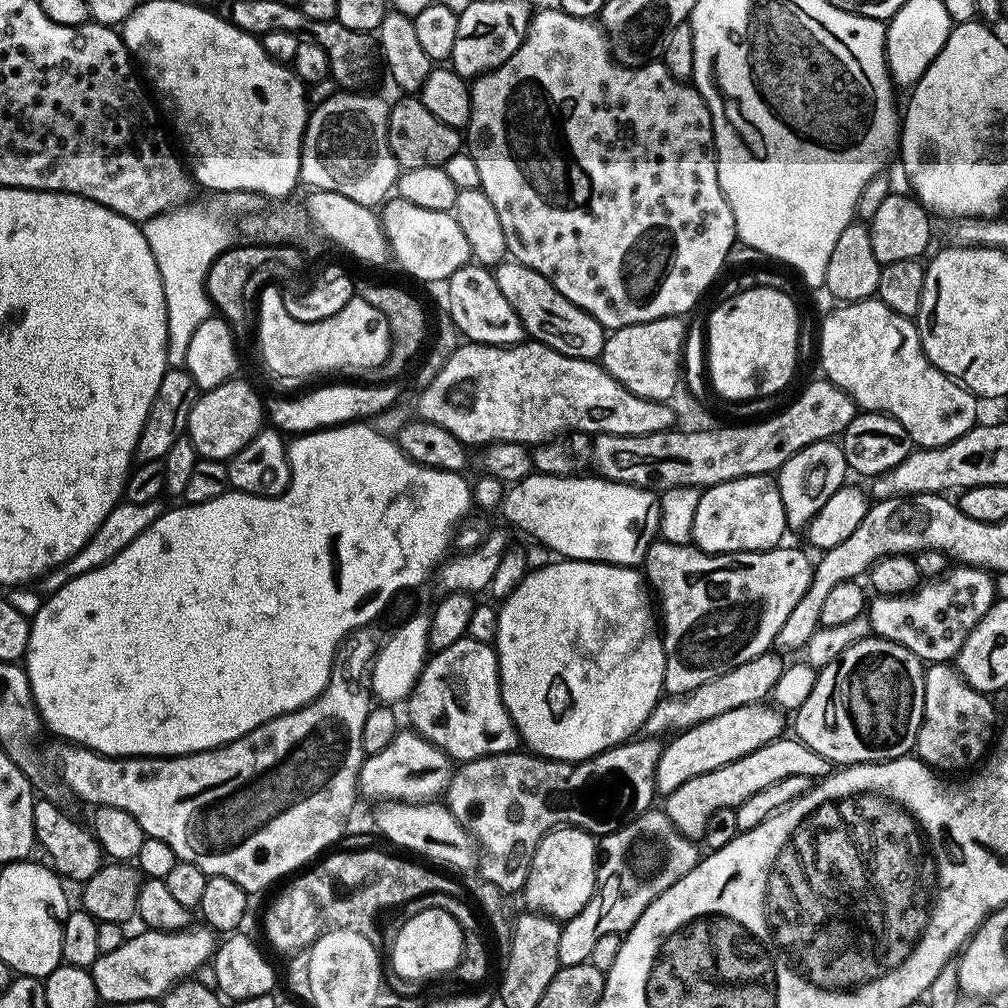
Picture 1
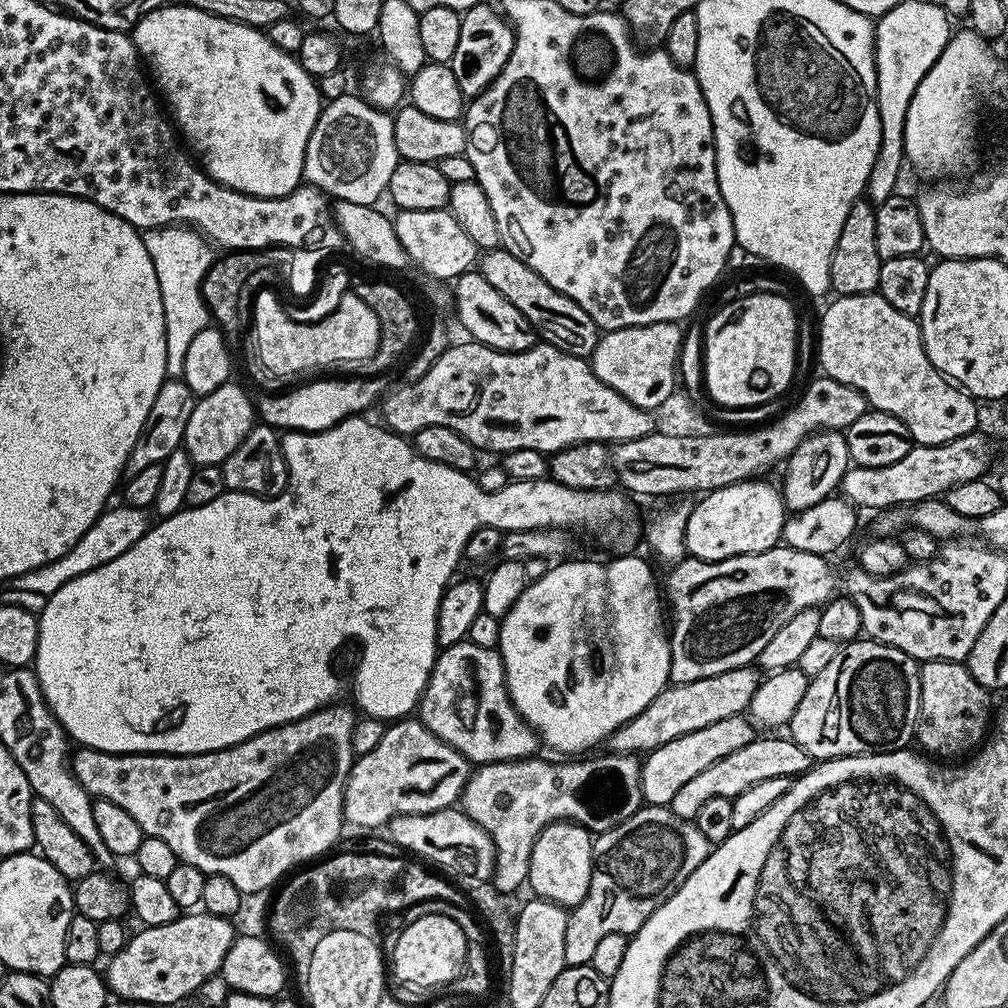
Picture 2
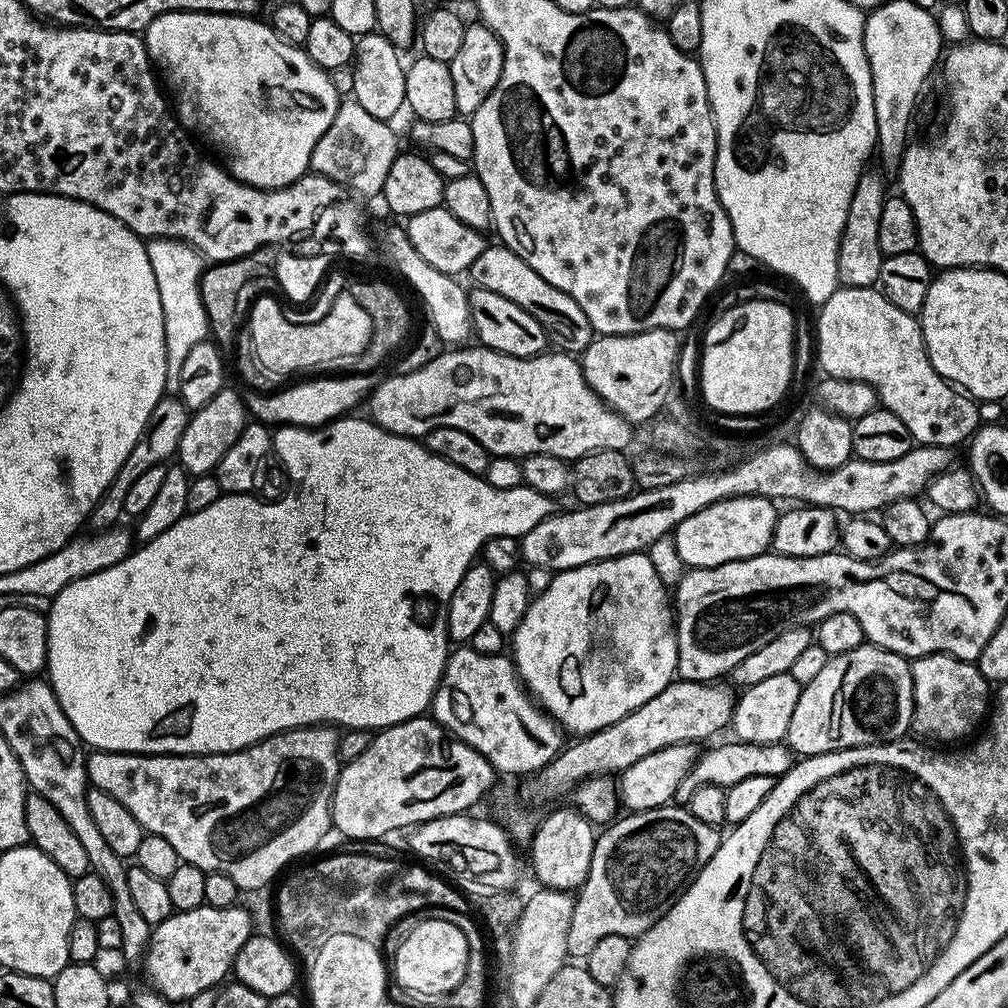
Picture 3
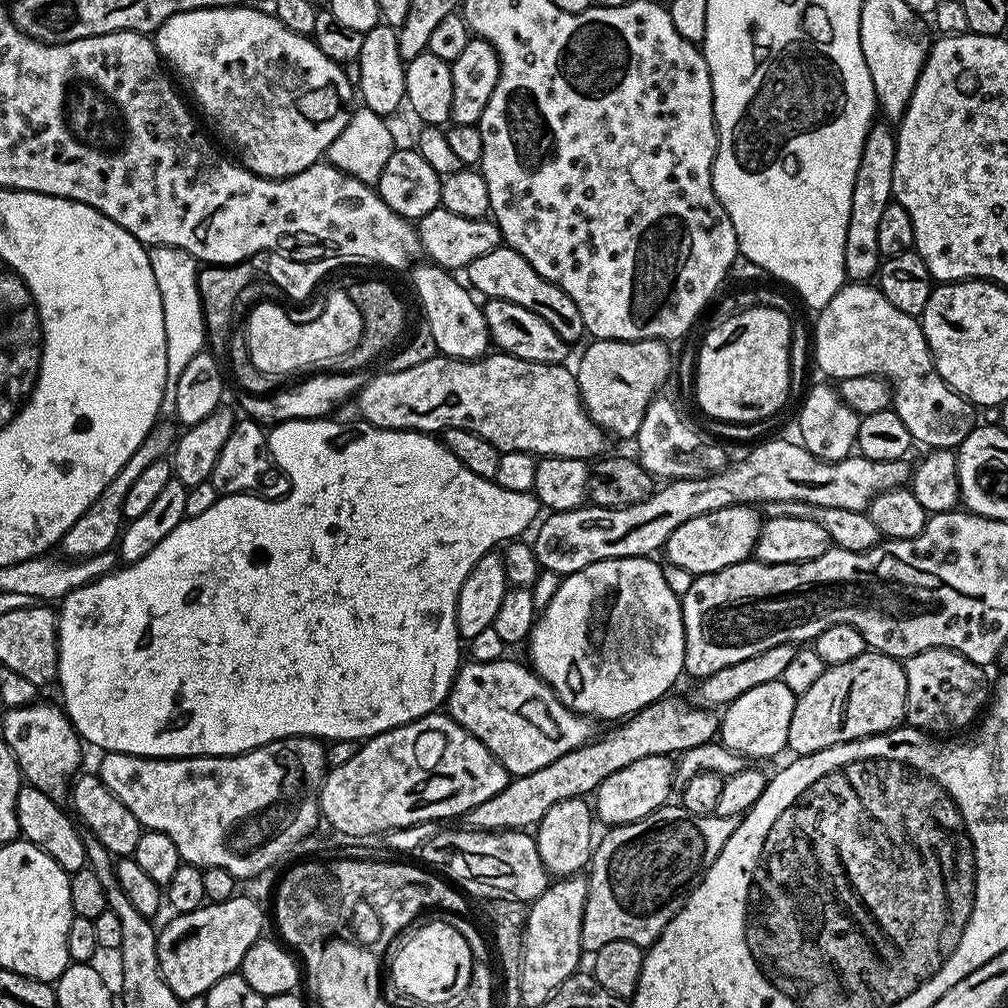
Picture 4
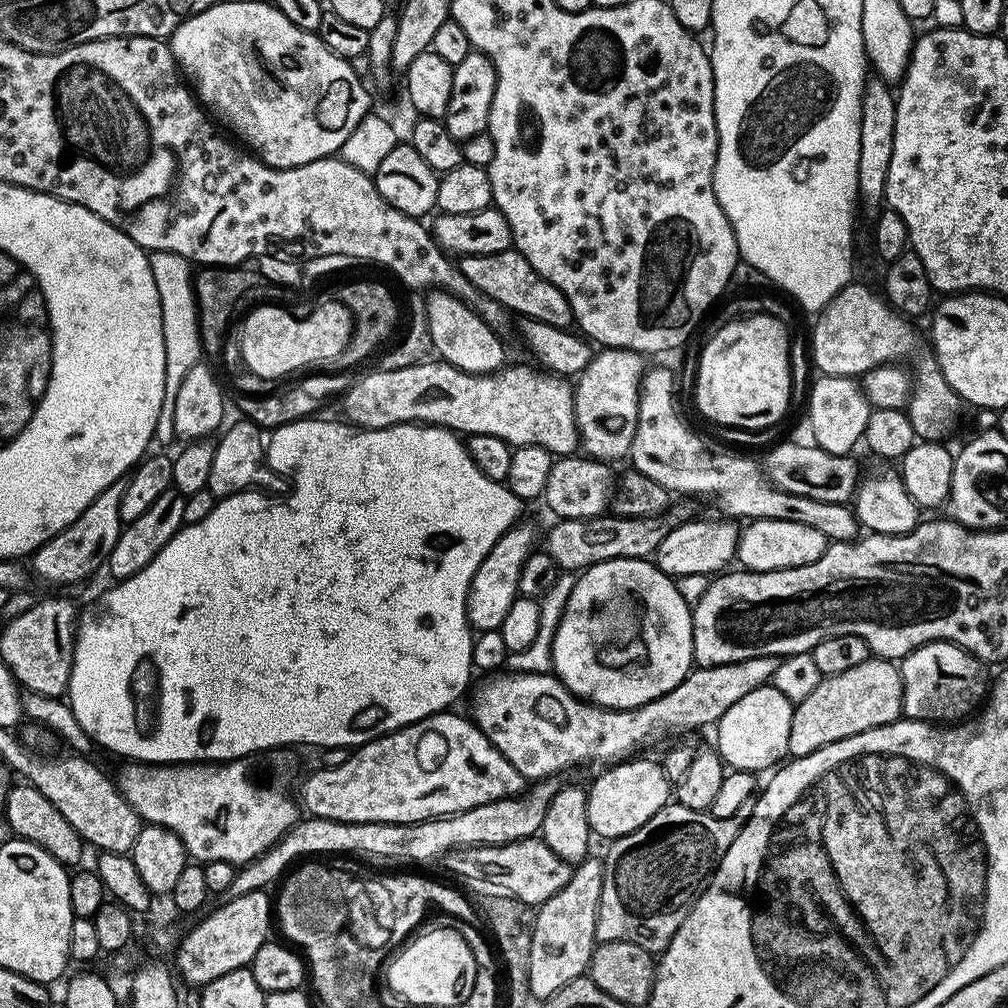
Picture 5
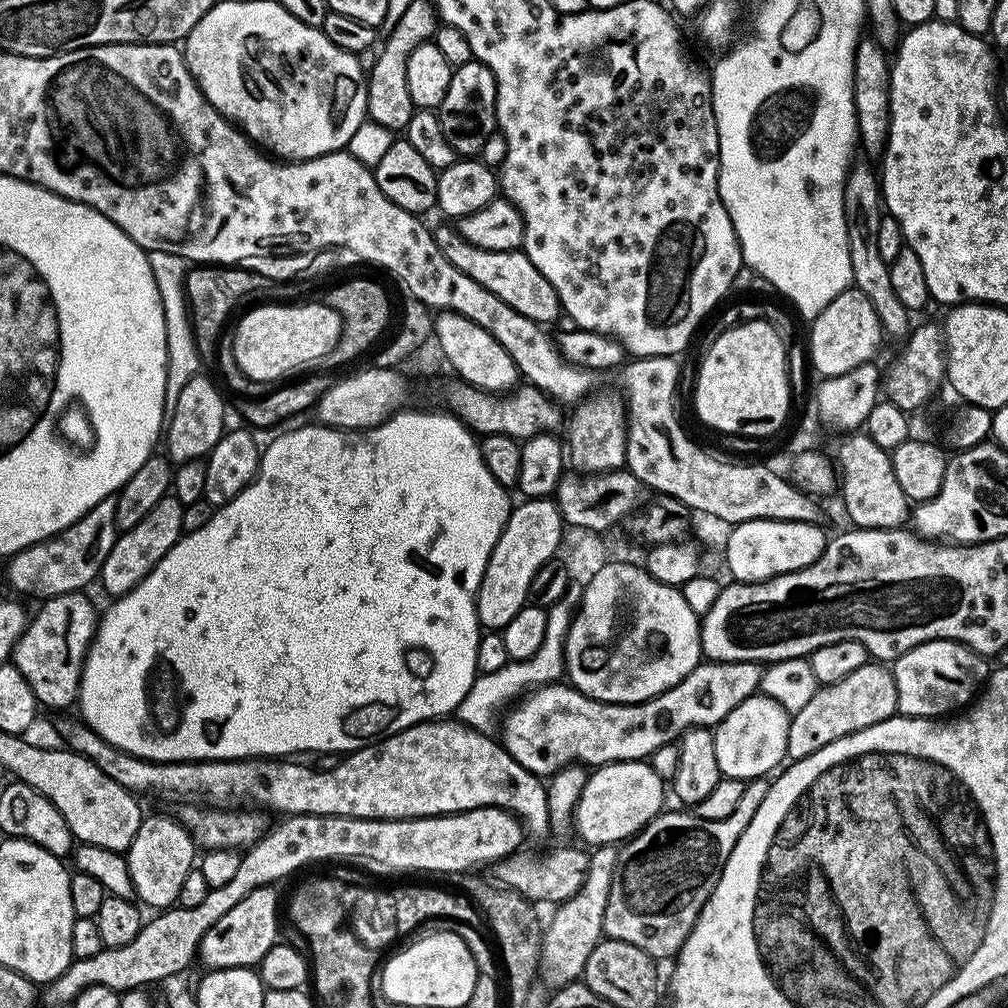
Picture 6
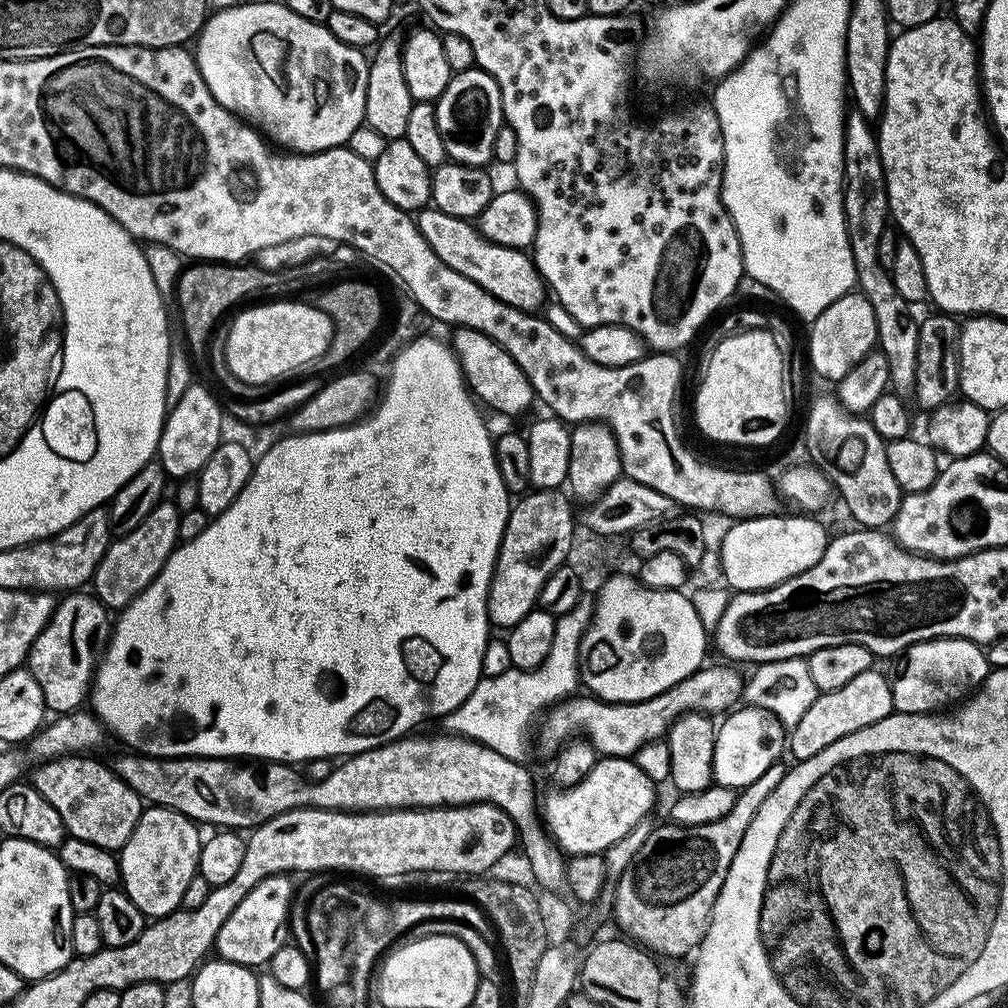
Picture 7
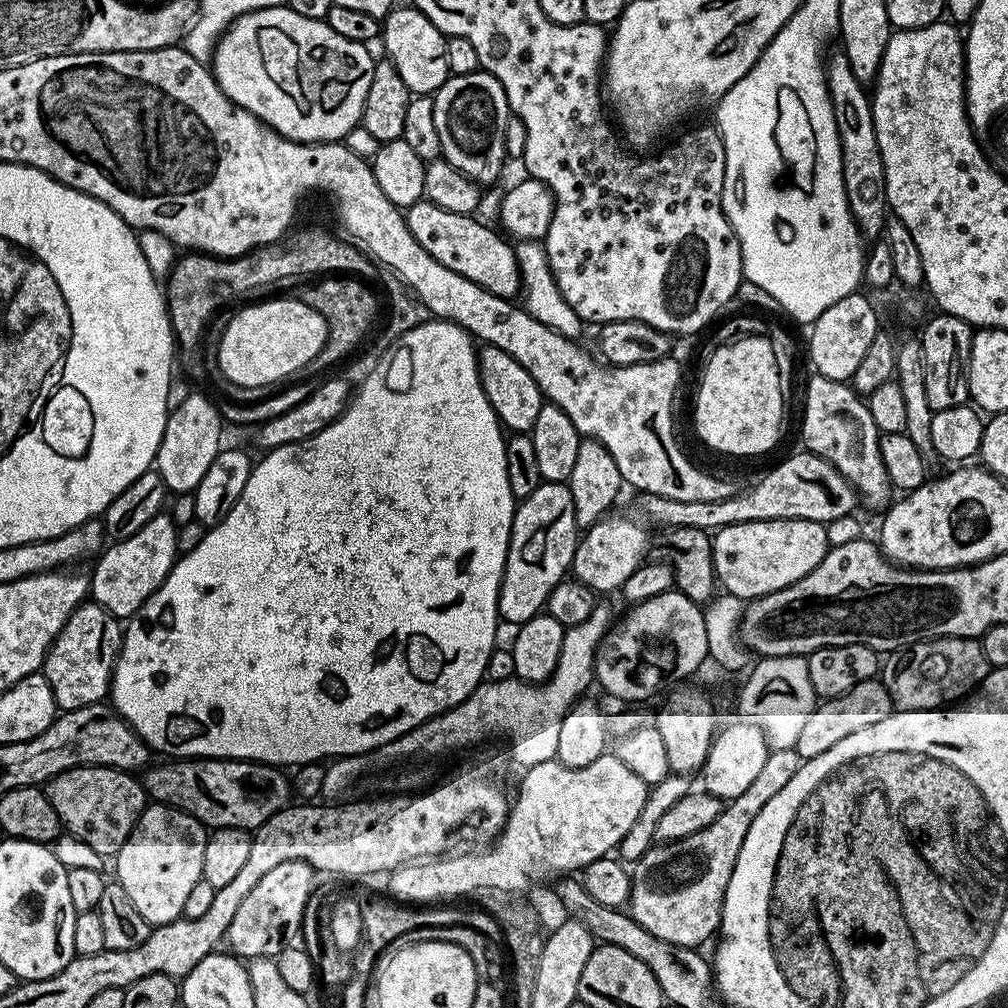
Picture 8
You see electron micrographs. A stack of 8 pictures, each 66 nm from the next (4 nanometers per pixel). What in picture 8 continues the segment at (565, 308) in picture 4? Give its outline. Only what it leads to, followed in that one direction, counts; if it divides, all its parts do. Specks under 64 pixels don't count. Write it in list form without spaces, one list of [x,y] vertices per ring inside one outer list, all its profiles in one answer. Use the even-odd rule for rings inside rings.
[[[426,199],[407,209],[406,219],[410,234],[414,234],[418,246],[422,246],[422,250],[426,250],[434,262],[442,262],[442,266],[490,290],[490,294],[498,294],[507,300],[521,295],[521,276],[515,247],[483,219],[475,215],[450,214],[450,210],[442,210],[442,206],[434,206]]]

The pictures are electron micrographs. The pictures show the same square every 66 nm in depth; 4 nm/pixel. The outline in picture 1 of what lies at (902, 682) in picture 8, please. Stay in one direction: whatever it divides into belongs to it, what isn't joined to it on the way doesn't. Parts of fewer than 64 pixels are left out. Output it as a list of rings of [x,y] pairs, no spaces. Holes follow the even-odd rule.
[[[951,663],[925,667],[924,721],[918,730],[915,755],[941,773],[956,772],[967,764],[979,765],[994,740],[992,723],[996,720],[996,708],[988,700],[991,699],[985,693],[970,687]]]

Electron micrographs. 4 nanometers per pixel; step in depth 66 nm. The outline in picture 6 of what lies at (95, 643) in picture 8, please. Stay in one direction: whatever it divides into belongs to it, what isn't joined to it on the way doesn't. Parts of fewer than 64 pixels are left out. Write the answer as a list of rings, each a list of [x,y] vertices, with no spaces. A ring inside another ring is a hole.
[[[71,592],[70,594],[62,594],[61,596],[49,596],[43,601],[44,604],[40,609],[35,613],[31,613],[28,625],[24,627],[24,633],[18,638],[18,642],[12,648],[12,655],[10,657],[10,663],[16,667],[17,670],[22,674],[22,678],[26,678],[26,682],[30,686],[30,690],[34,690],[34,698],[36,699],[37,705],[43,706],[44,704],[48,708],[64,708],[60,710],[68,710],[68,708],[77,703],[78,697],[80,695],[80,675],[84,669],[84,659],[88,653],[88,647],[92,645],[92,638],[96,635],[96,626],[98,623],[98,608],[92,605],[92,600],[88,597],[88,594],[84,592]]]

